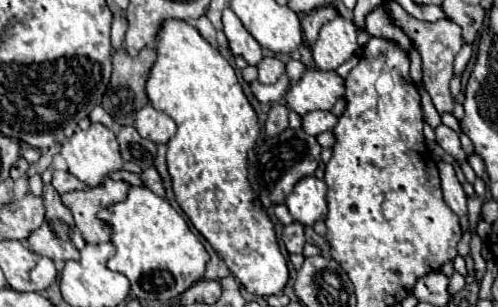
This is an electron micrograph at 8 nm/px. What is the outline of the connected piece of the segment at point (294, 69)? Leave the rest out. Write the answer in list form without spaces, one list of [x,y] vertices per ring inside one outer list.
[[[289,59],[287,61],[287,75],[289,75],[289,79],[295,83],[297,79],[301,79],[301,75],[303,75],[303,71],[305,71],[305,65],[301,63],[301,61],[295,61],[295,59]]]

